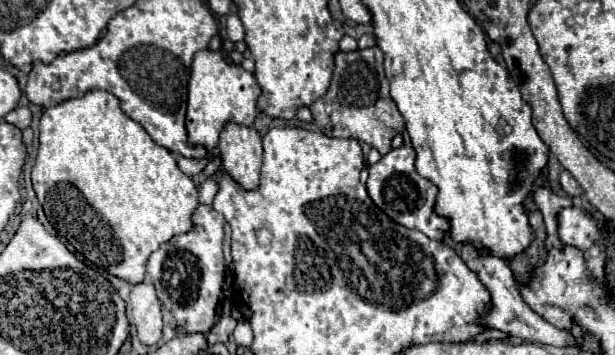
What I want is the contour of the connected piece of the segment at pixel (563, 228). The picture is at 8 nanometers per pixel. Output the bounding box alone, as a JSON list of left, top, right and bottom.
[559,207,599,249]

